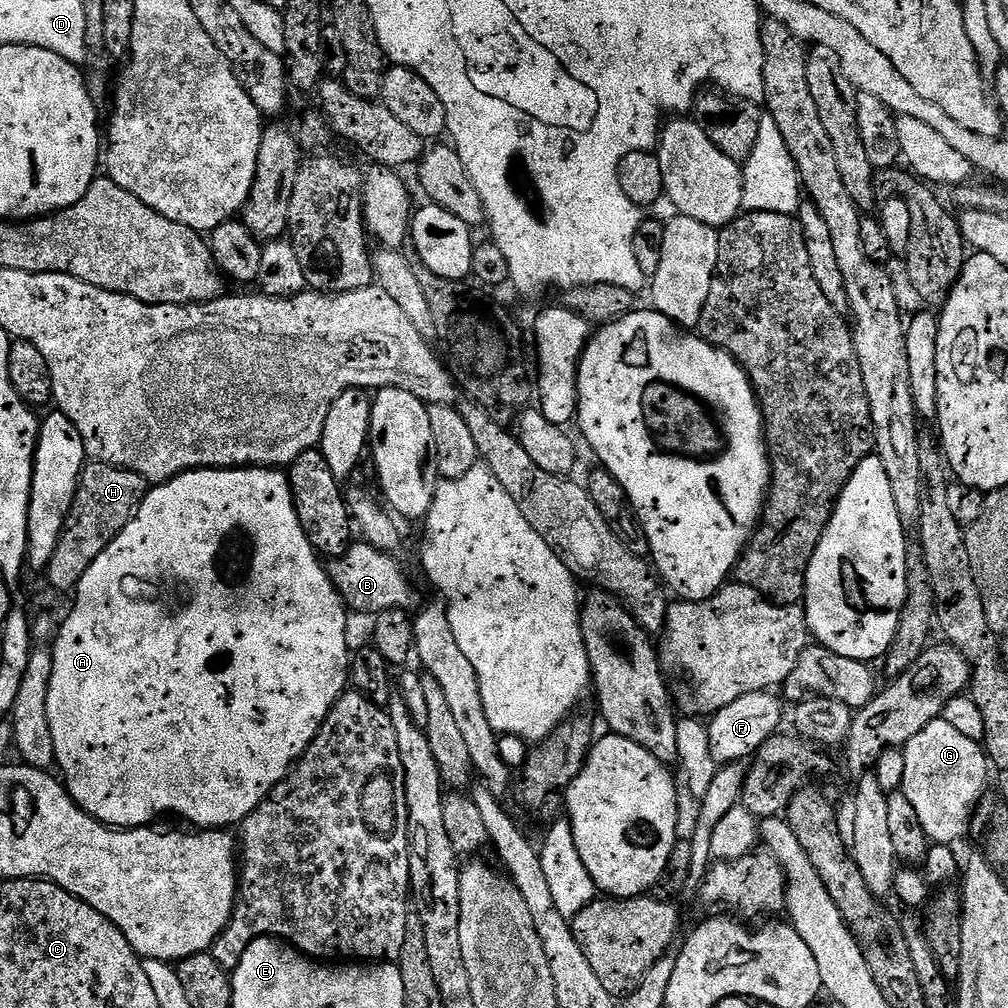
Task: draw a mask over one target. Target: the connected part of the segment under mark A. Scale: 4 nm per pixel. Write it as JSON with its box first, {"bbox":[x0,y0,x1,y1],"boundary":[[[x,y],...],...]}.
{"bbox":[46,468,350,830],"boundary":[[[195,468],[192,472],[184,472],[180,476],[175,476],[172,480],[167,480],[164,484],[157,484],[144,497],[140,503],[140,508],[132,521],[117,534],[94,558],[90,570],[82,574],[82,578],[77,582],[74,589],[76,601],[72,604],[72,609],[68,612],[68,617],[62,620],[58,631],[54,637],[54,643],[50,651],[54,662],[54,674],[50,674],[50,694],[46,698],[46,714],[50,722],[50,738],[54,738],[54,754],[56,755],[55,767],[60,768],[59,775],[62,783],[72,796],[72,800],[83,812],[90,814],[100,823],[108,825],[117,830],[127,830],[129,828],[143,828],[153,823],[155,816],[160,816],[163,812],[173,812],[176,816],[181,816],[184,820],[189,820],[191,827],[196,830],[228,830],[233,826],[244,823],[246,817],[253,812],[261,802],[266,799],[292,771],[293,766],[302,758],[302,754],[314,742],[318,734],[321,722],[328,717],[330,710],[335,706],[336,699],[343,696],[350,684],[350,647],[348,648],[348,616],[350,609],[344,603],[342,594],[334,586],[328,569],[322,563],[316,547],[306,538],[306,530],[302,530],[302,522],[296,513],[296,503],[292,497],[292,487],[288,485],[288,477],[278,468]]]}

